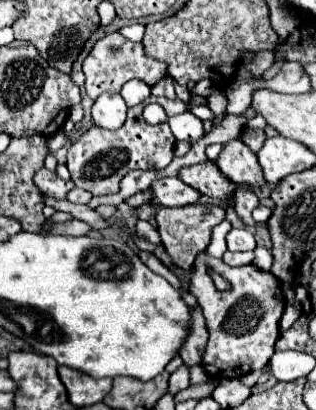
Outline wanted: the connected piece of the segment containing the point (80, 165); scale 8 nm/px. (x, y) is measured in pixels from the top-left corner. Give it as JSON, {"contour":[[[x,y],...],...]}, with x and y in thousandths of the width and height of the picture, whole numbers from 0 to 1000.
{"contour":[[[465,237],[453,251],[434,261],[415,261],[402,276],[402,295],[383,315],[345,320],[326,310],[294,305],[263,334],[237,349],[225,349],[218,373],[212,373],[212,412],[225,422],[225,441],[250,456],[282,466],[288,476],[345,476],[377,466],[377,441],[415,417],[415,412],[509,412],[528,407],[547,388],[547,354],[554,354],[554,329],[541,324],[528,300],[509,305],[472,305],[453,290],[453,261],[472,251],[503,251],[528,280],[560,280],[579,271],[598,271],[611,251],[655,256],[655,237],[604,237],[598,246],[573,241],[528,241],[528,237]]]}

